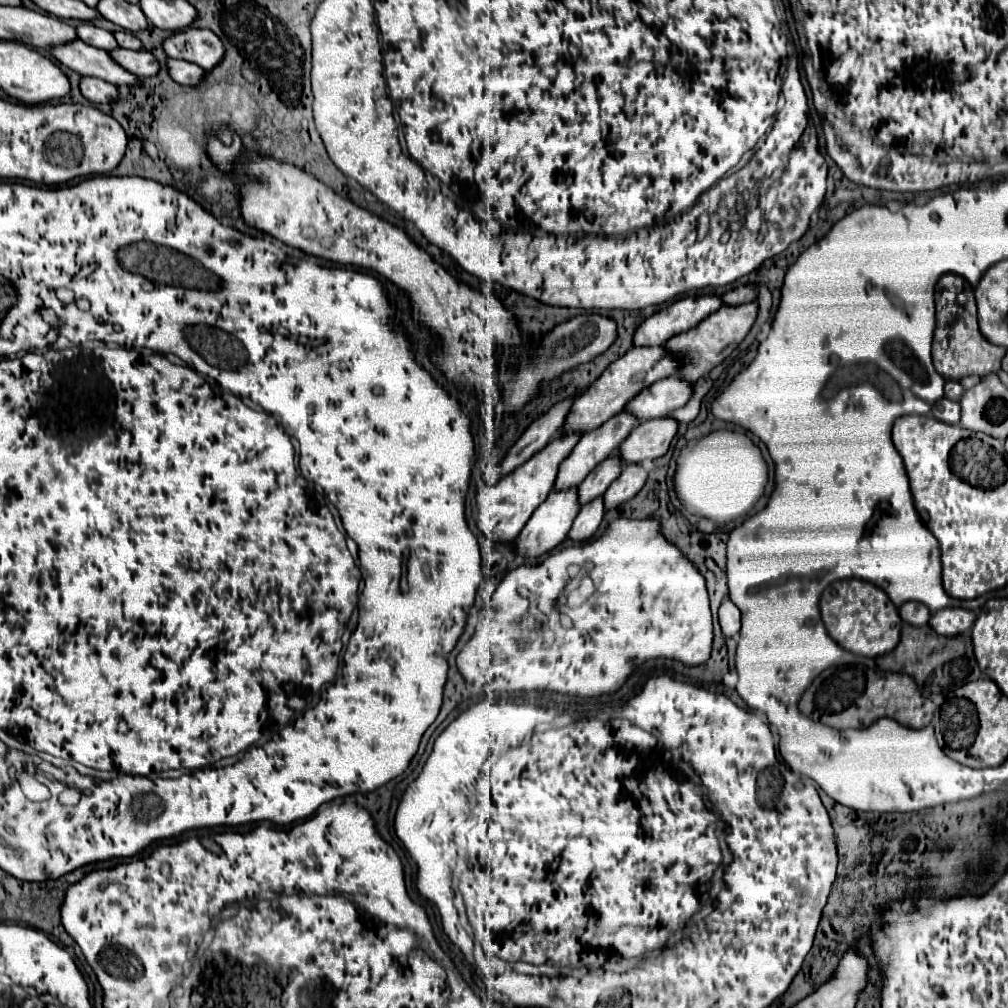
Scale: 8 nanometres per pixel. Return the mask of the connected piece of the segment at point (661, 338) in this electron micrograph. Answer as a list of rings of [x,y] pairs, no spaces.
[[[717,295],[679,299],[667,305],[665,309],[657,311],[649,319],[645,319],[635,329],[633,347],[665,345],[669,337],[697,327],[697,323],[701,323],[705,317],[709,317],[719,307],[721,307],[721,299]]]

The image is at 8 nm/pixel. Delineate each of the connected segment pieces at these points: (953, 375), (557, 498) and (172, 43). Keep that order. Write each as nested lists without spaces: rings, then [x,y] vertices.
[[[943,275],[935,285],[935,307],[937,307],[937,327],[933,337],[933,365],[937,373],[947,381],[959,381],[967,375],[985,377],[1001,369],[1001,359],[1005,357],[1005,347],[989,343],[977,325],[975,295],[969,281],[961,275]]]
[[[567,489],[567,491],[551,491],[549,497],[539,505],[539,509],[531,515],[531,519],[525,523],[525,529],[515,539],[515,553],[525,559],[537,559],[549,551],[553,551],[559,543],[565,541],[573,519],[579,513],[579,503],[577,503],[577,489]]]
[[[187,27],[167,37],[161,45],[167,57],[183,59],[203,69],[213,69],[225,55],[225,49],[219,37],[209,29]]]

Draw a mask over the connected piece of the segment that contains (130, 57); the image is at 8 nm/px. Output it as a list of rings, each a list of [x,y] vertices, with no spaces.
[[[113,49],[109,51],[109,55],[113,57],[113,61],[117,61],[117,65],[121,65],[125,71],[137,75],[137,77],[151,77],[159,71],[159,63],[155,61],[155,57],[149,51],[129,51],[129,49]]]

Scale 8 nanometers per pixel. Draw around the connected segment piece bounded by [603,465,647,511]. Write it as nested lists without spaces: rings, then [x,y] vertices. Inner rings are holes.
[[[625,465],[621,475],[603,493],[605,511],[615,509],[621,503],[633,499],[643,489],[645,481],[647,481],[647,471],[641,465]]]

